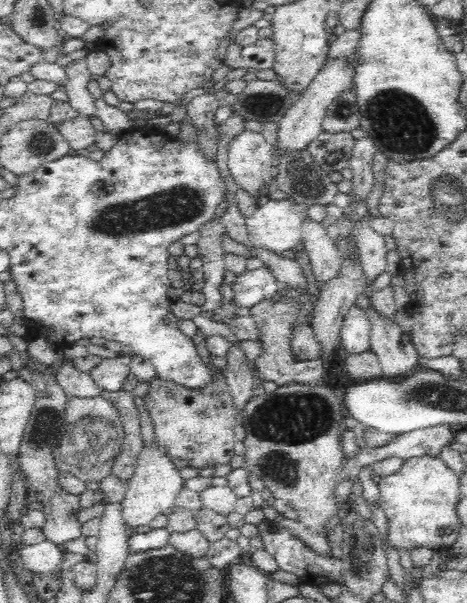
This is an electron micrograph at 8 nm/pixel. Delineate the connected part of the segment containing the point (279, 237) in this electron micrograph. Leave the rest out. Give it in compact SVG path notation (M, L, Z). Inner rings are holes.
M263 197L259 206L246 217L249 238L253 247L269 248L276 253L291 250L301 241L301 218L287 199Z

